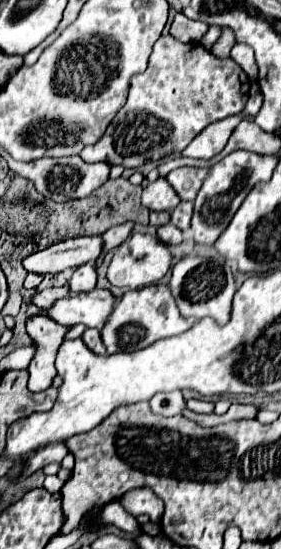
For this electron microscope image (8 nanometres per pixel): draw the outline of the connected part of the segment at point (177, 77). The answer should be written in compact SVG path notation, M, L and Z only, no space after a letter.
M163 35L153 47L149 67L131 79L127 103L109 123L105 135L81 151L81 159L139 169L145 161L181 153L207 125L241 113L247 91L249 79L231 57L217 59L201 45L179 43L171 35Z

